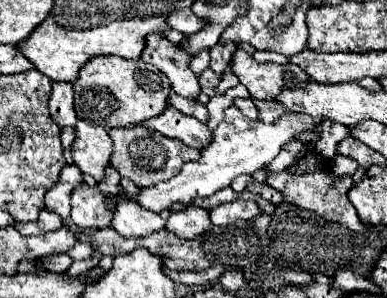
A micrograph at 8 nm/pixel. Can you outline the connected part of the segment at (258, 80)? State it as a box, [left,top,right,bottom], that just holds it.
[233,49,311,101]

